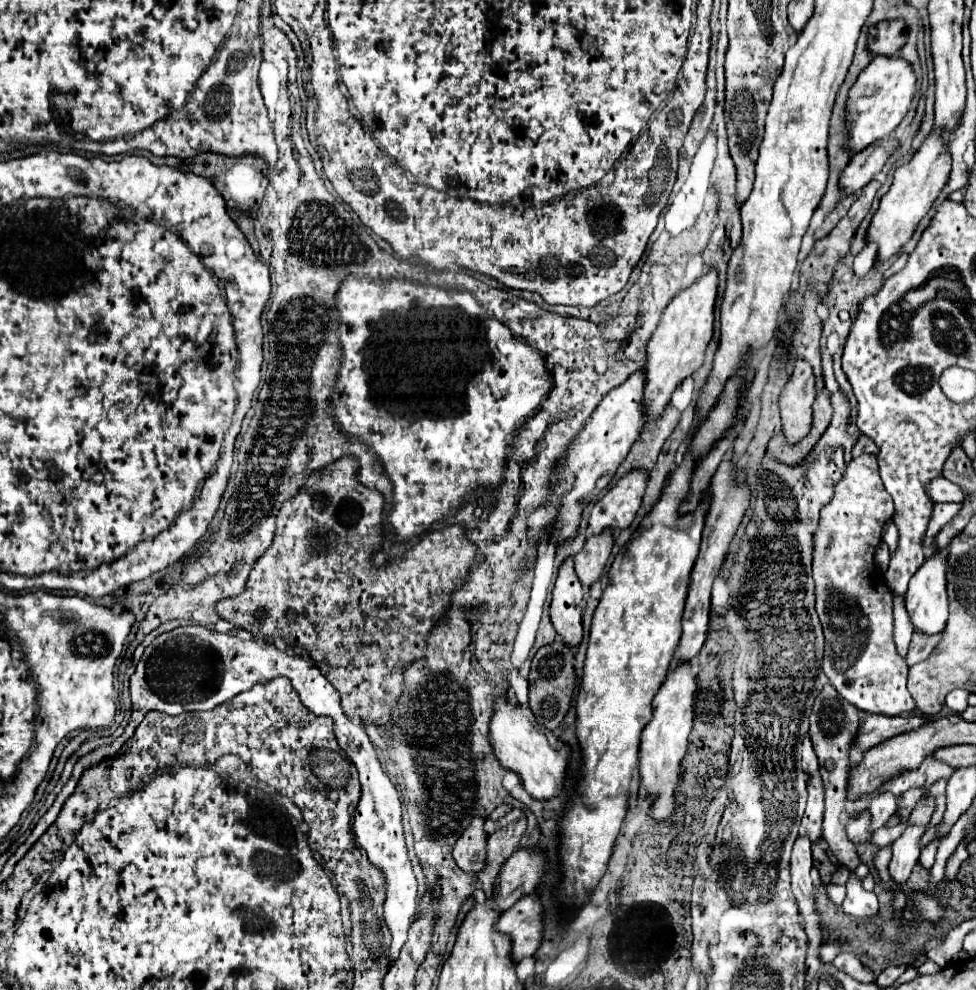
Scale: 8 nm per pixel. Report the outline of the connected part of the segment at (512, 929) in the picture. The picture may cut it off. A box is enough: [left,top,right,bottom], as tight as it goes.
[498,894,542,962]

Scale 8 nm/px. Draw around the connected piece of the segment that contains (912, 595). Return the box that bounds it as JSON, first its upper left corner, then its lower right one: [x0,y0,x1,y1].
[906,550,948,634]

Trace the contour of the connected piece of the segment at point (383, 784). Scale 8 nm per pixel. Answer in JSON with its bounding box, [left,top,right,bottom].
[336,716,416,968]

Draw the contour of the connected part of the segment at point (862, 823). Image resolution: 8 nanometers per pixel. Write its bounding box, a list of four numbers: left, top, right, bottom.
[846,812,872,844]

